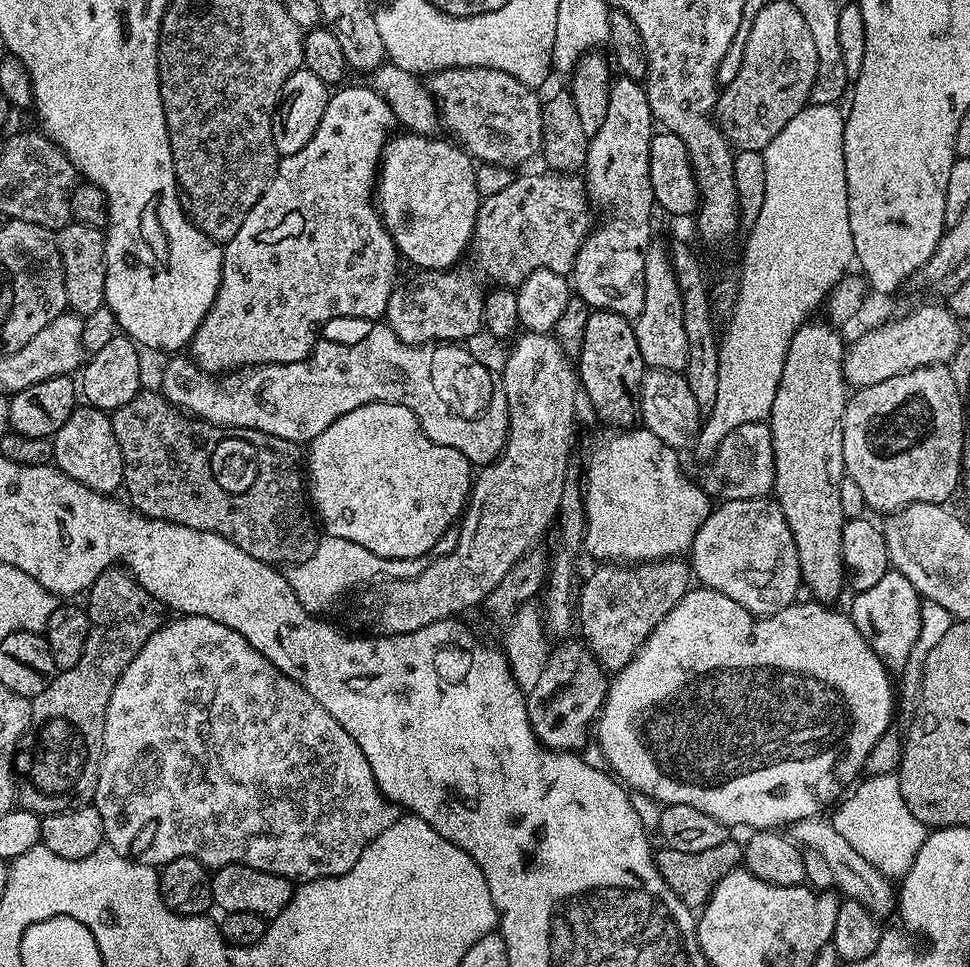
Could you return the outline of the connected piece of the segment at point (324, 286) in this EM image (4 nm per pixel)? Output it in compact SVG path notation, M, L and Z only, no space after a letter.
M365 86L365 88L348 87L337 87L329 95L326 102L326 114L322 114L322 122L318 122L318 130L314 130L314 138L310 138L310 142L306 142L306 146L302 146L302 150L298 150L298 154L290 154L277 163L276 177L270 182L266 194L262 194L262 198L254 206L254 210L250 210L250 214L246 214L246 222L242 222L238 234L234 234L234 238L223 245L222 282L218 288L218 294L214 298L214 306L210 306L206 318L202 320L202 326L198 326L190 345L191 359L195 360L199 368L204 369L205 372L232 374L237 370L247 370L261 364L289 364L305 360L318 343L316 335L331 320L336 320L339 316L357 316L360 320L376 322L387 313L390 294L397 283L396 260L398 261L398 253L392 236L386 230L383 220L380 219L380 213L374 203L374 189L380 170L380 157L384 154L384 145L393 135L394 129L392 127L397 127L398 121L388 103L382 99L375 88L371 86Z

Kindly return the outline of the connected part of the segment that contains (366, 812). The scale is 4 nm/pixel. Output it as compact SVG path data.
M181 615L172 618L152 635L138 650L134 662L126 666L126 670L118 678L114 686L114 694L110 694L110 702L106 710L104 723L104 753L100 759L100 773L96 787L94 806L98 814L102 814L104 839L107 847L118 850L125 861L137 860L140 864L163 866L174 858L189 856L202 862L210 870L245 864L254 870L266 870L270 874L278 874L293 882L305 880L321 880L327 876L346 874L362 858L362 850L382 834L398 819L397 805L383 796L374 778L374 770L370 770L370 762L366 762L366 754L334 722L310 694L298 682L294 682L282 670L278 670L266 657L258 654L242 634L230 630L230 626L222 626L222 622L214 622L201 616Z

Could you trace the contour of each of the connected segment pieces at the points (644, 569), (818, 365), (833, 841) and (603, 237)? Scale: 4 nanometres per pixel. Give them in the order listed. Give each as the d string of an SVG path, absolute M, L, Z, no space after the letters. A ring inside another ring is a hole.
M684 558L653 560L635 566L608 562L603 566L596 566L589 574L588 580L586 576L581 583L578 597L578 632L580 628L579 635L583 643L596 655L596 660L605 673L619 672L636 657L640 647L648 640L649 634L662 622L662 618L666 618L666 614L670 614L670 610L674 610L674 606L678 606L678 602L682 602L682 598L690 590L688 576L690 580L690 564Z
M813 319L802 325L790 338L790 350L786 354L786 366L782 366L782 382L778 394L774 394L774 410L770 417L774 442L774 466L776 486L774 499L794 534L794 546L798 550L800 578L805 589L813 592L820 602L836 602L840 591L846 588L846 569L842 554L842 530L845 517L842 514L842 482L846 479L842 454L842 418L848 404L849 393L844 392L844 353L846 340L839 336L831 323Z
M811 816L794 821L790 826L791 839L801 849L822 854L830 866L835 887L841 888L847 899L862 902L862 906L866 906L877 918L885 918L884 916L890 915L891 912L893 915L898 904L893 881L883 876L874 866L870 866L870 862L866 862L866 858L862 858L862 854L858 854L858 850L854 850L854 846L850 846L850 842L846 842L846 838L842 838L842 834L836 832L835 823L831 819L824 819L820 816Z
M629 76L613 79L608 95L606 118L588 141L588 157L582 169L582 179L591 203L604 211L605 220L595 225L578 250L578 258L570 273L575 295L584 299L592 310L603 310L635 318L642 314L644 301L644 259L653 247L652 212L654 201L650 186L650 142L654 135L654 121L644 84Z

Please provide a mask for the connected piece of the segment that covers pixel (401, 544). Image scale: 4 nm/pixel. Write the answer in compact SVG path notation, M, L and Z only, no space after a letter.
M385 400L377 404L358 406L358 410L350 410L350 414L342 414L338 422L326 426L322 434L318 434L310 442L306 452L307 491L310 493L310 504L322 525L323 531L334 538L346 538L346 542L358 542L358 546L366 546L370 554L378 554L387 560L418 560L427 557L435 549L442 537L461 519L468 507L468 498L472 495L474 483L474 465L461 452L445 444L430 439L416 420L416 415L406 406L387 404Z

